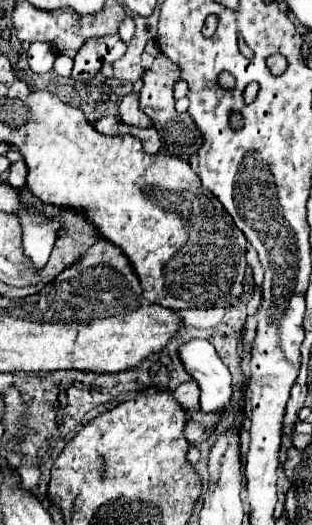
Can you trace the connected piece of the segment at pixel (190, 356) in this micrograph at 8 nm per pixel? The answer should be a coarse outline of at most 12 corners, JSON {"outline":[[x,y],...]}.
{"outline":[[206,339],[178,347],[200,387],[200,407],[222,411],[232,397],[230,371]]}

